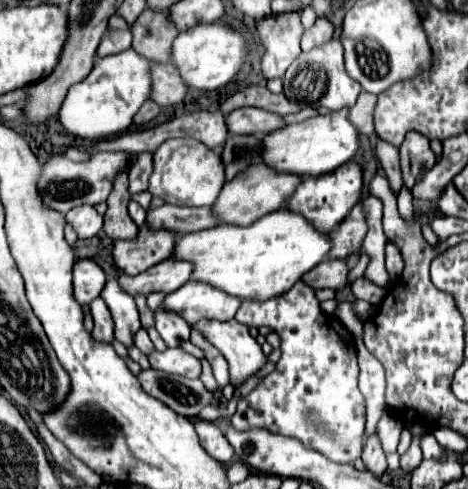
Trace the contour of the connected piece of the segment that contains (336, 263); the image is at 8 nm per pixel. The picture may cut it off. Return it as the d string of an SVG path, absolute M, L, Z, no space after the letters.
M326 259L320 265L316 265L312 271L308 271L302 277L302 281L312 285L314 289L330 287L338 291L350 283L348 273L350 273L350 265L346 259Z

